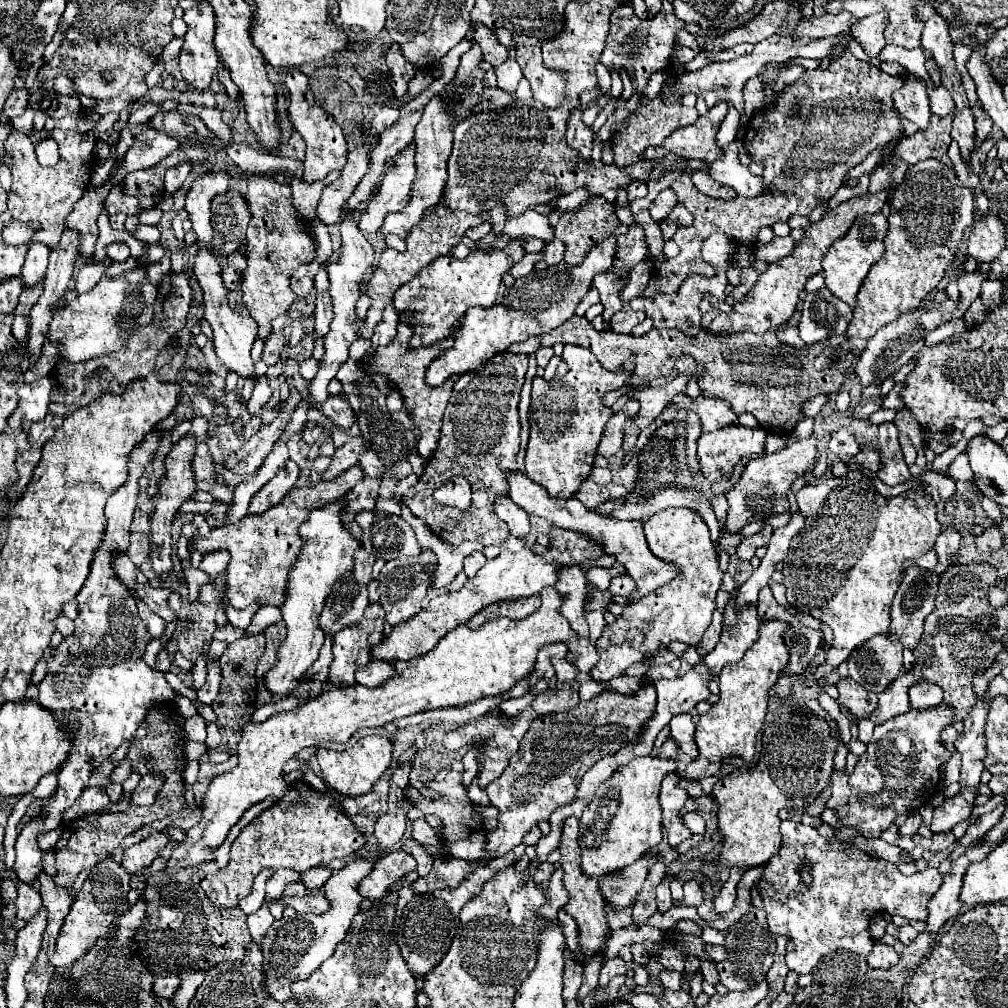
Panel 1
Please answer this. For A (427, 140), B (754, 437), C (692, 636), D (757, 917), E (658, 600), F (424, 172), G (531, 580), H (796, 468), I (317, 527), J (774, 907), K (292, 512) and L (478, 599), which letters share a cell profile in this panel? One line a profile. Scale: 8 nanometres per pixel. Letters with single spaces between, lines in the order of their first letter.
A F
B
C E
D
G L
H
I
J
K

